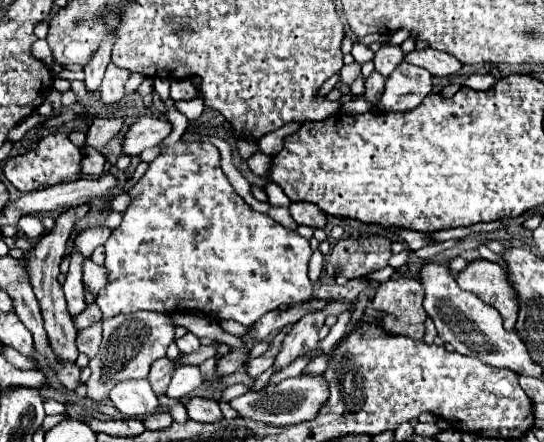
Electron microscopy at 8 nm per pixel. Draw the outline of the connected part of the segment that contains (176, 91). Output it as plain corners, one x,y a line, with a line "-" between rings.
190,79
184,81
172,81
170,83
170,97
174,101
182,101
182,99
192,99
196,95
196,87
192,85

